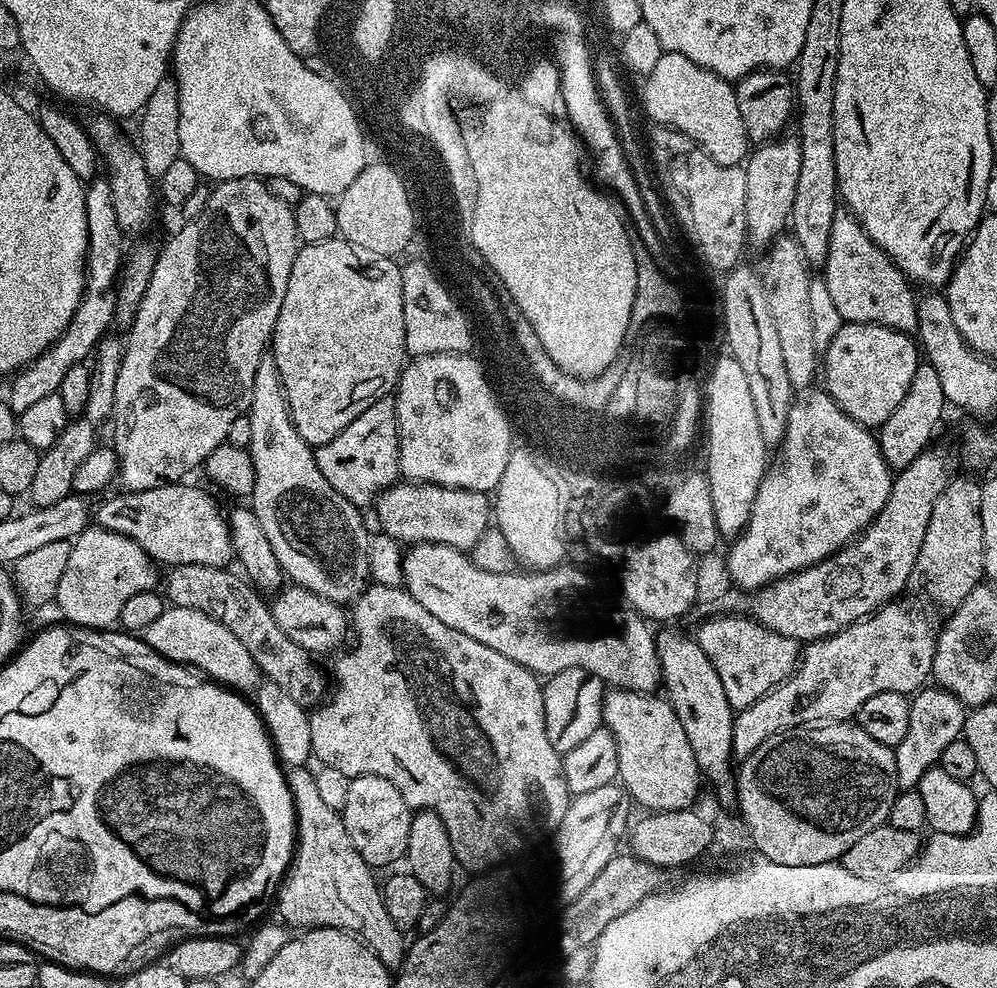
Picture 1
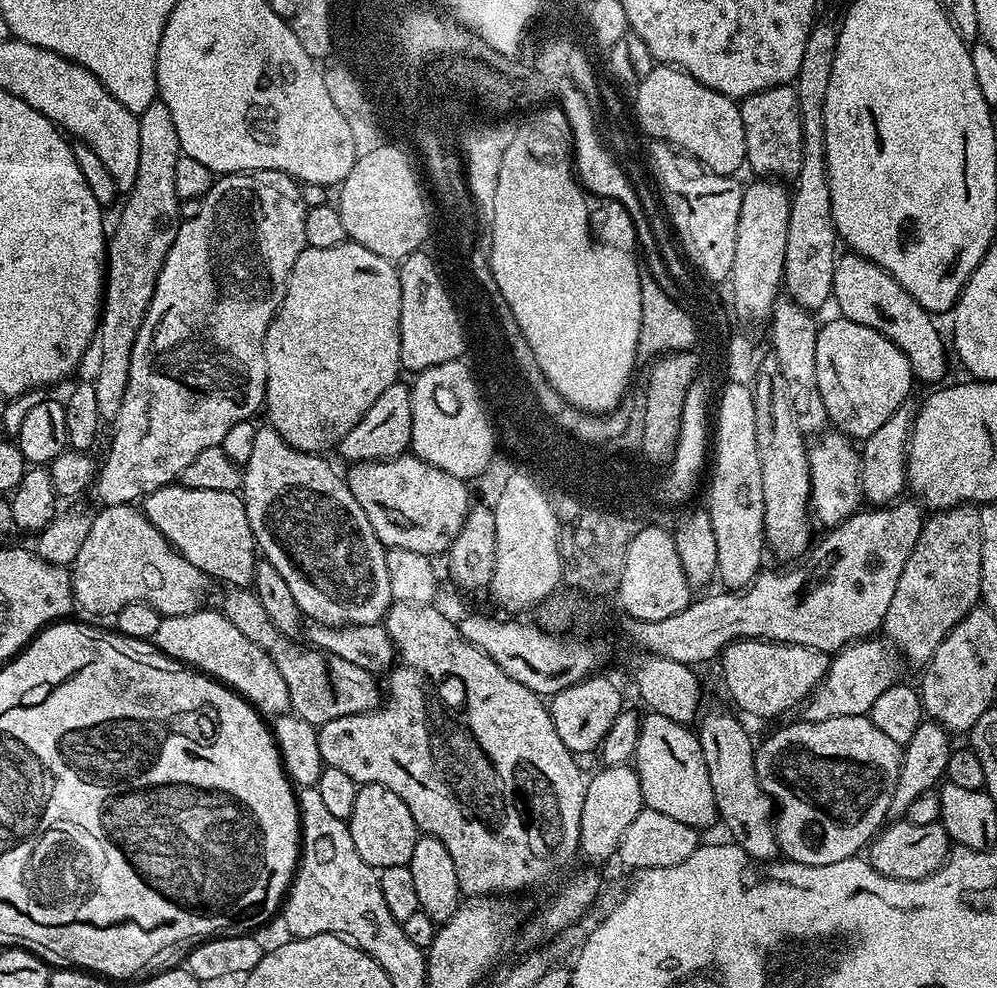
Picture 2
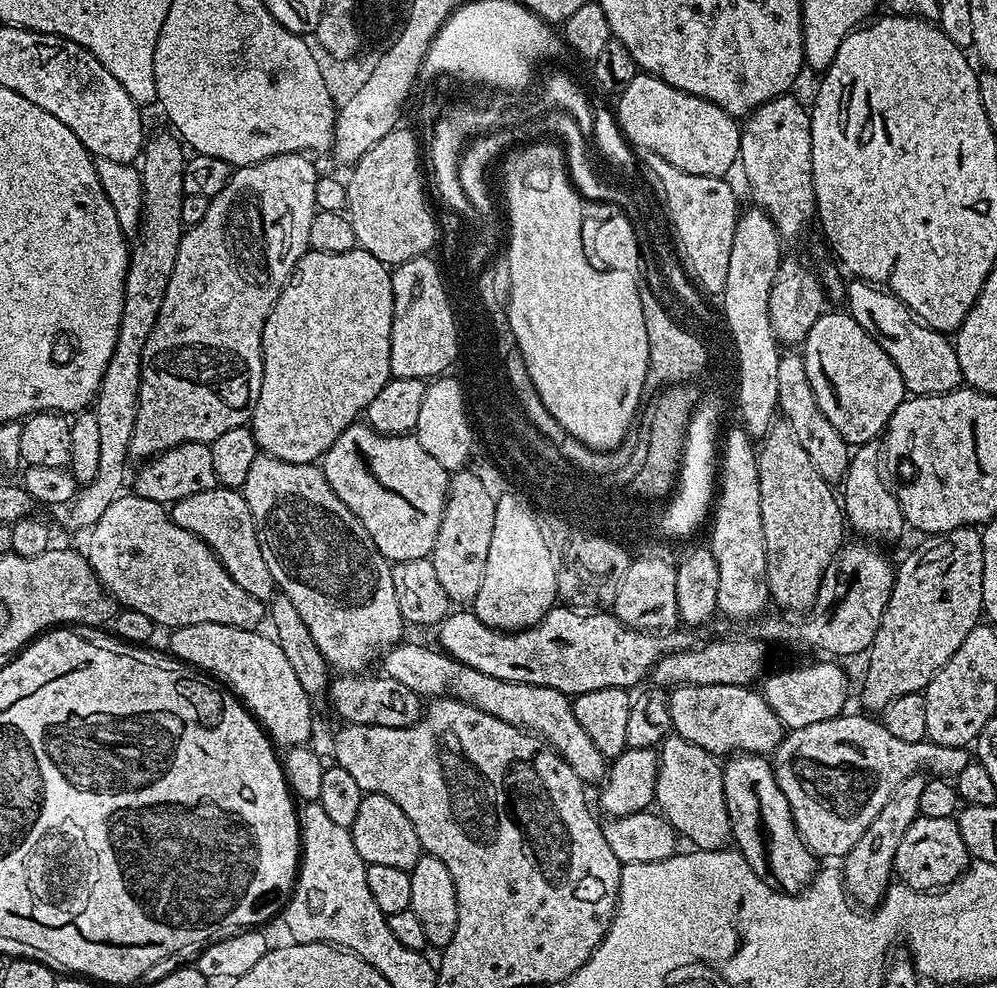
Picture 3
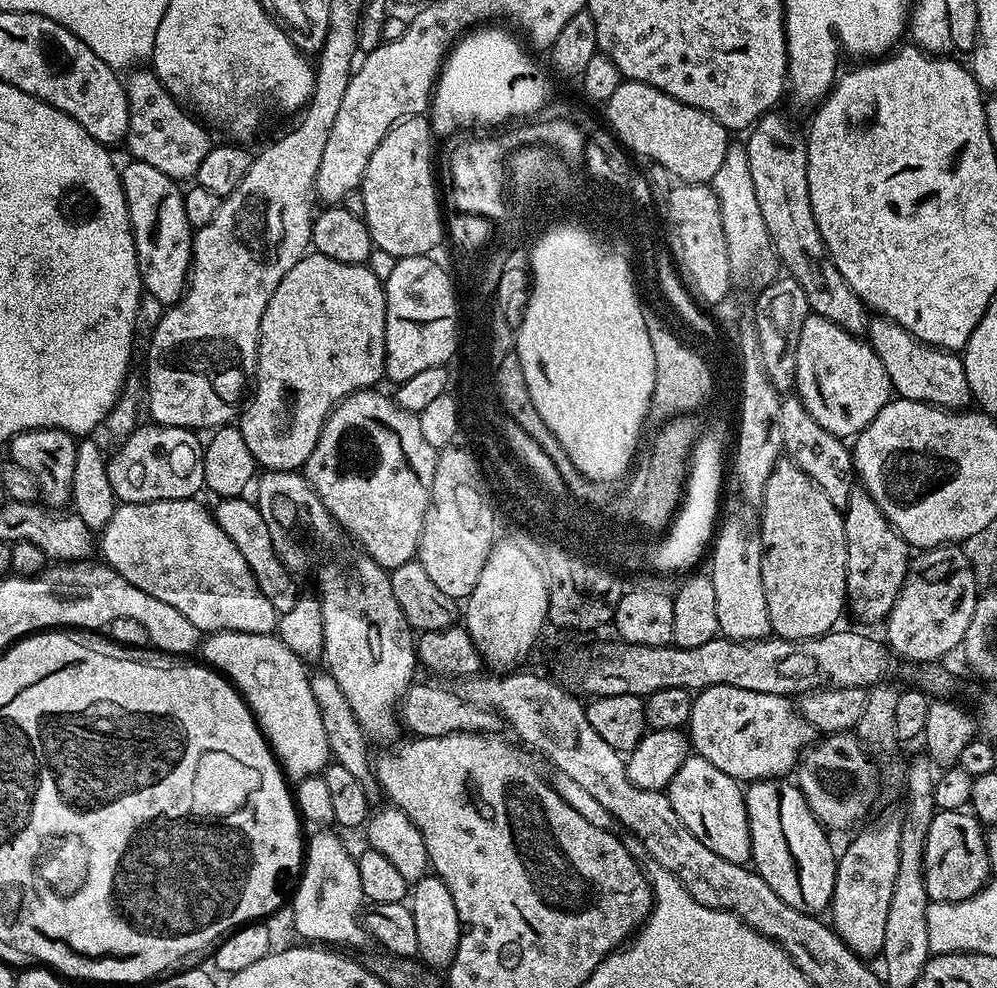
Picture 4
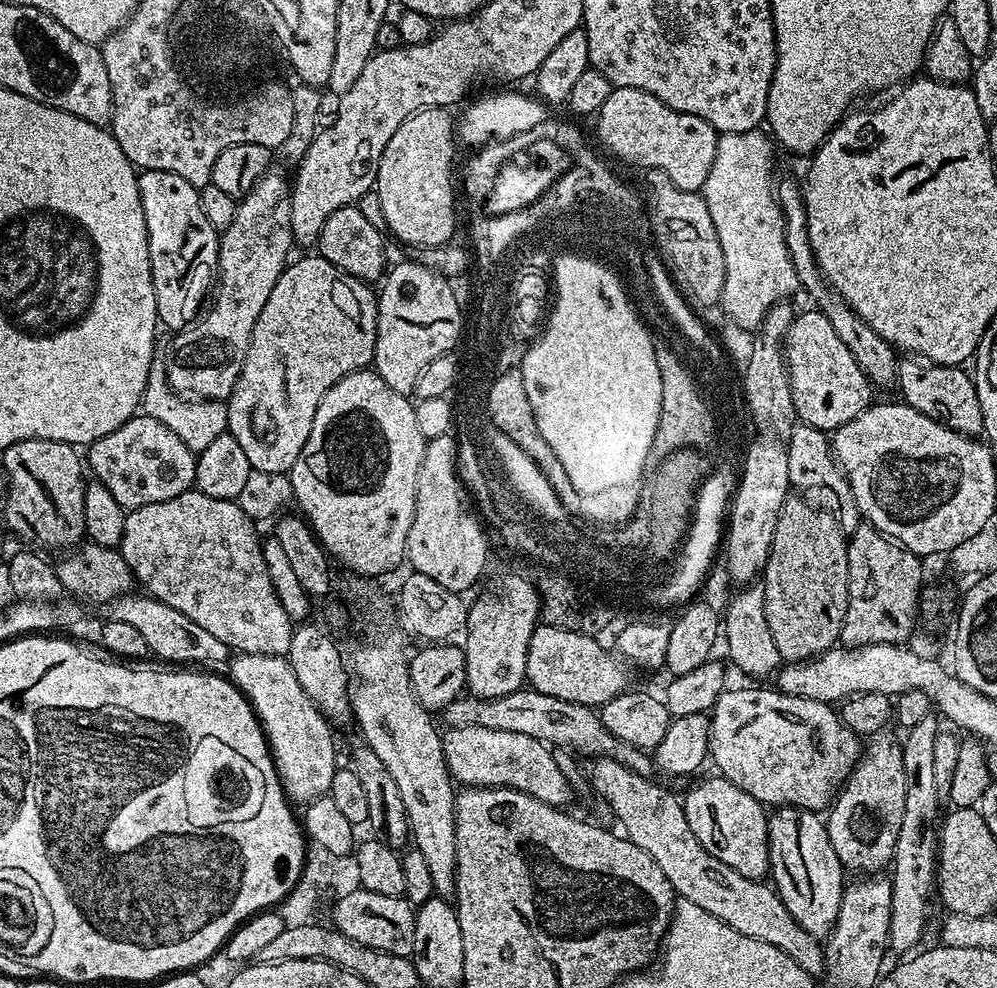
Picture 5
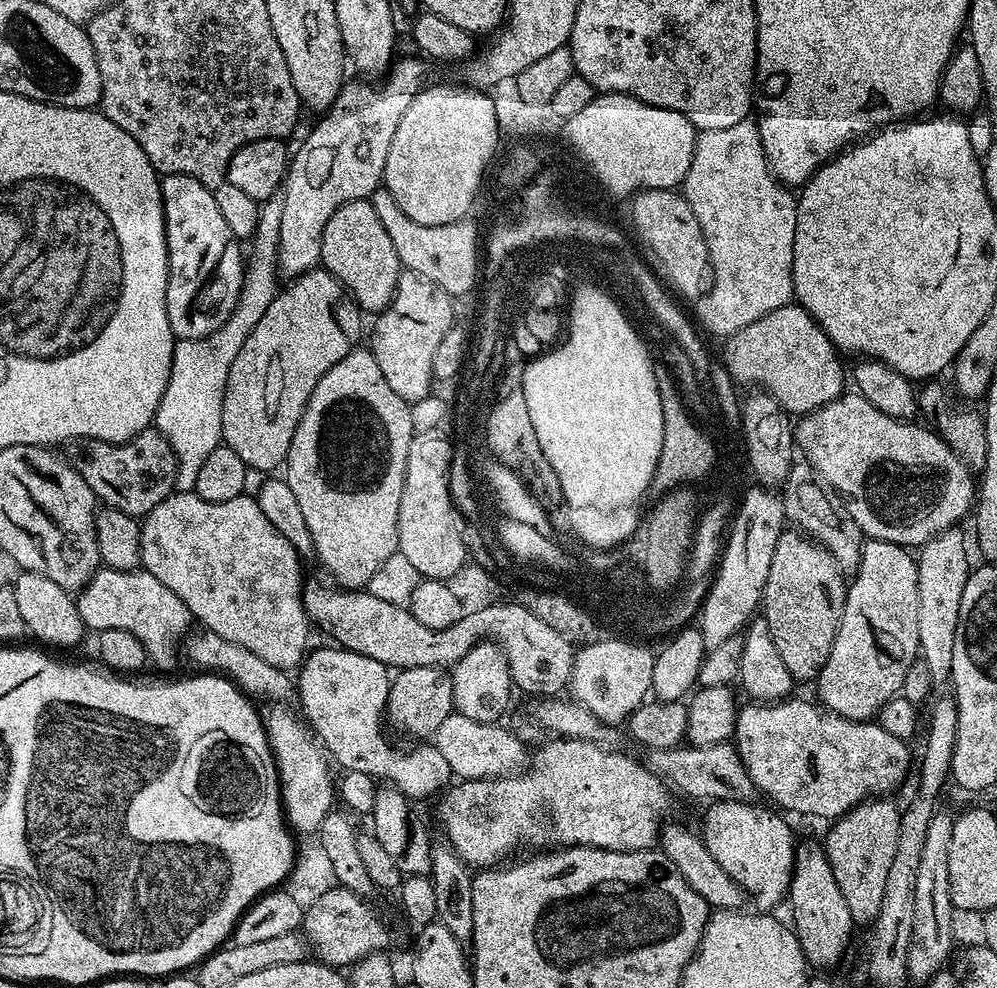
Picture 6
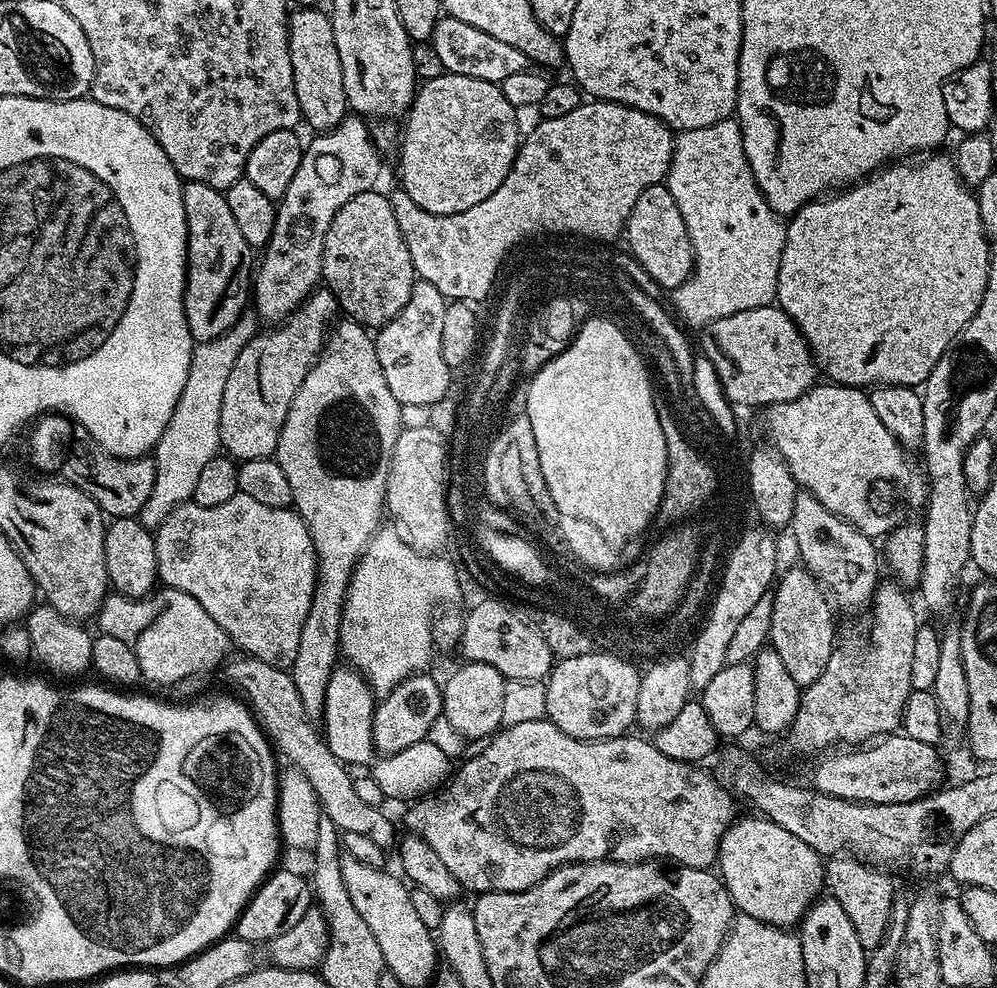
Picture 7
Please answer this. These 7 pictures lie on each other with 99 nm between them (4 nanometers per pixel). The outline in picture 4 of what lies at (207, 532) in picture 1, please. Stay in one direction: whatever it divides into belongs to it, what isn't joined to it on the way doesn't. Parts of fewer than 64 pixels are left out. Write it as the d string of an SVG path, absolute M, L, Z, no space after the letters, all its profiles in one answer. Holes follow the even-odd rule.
M224 498L217 504L220 505L214 508L214 515L218 526L222 526L226 538L230 538L230 542L238 546L242 558L246 558L246 566L250 566L250 574L254 574L258 590L266 594L270 606L274 606L276 613L291 610L298 595L296 584L292 581L293 573L276 557L276 551L270 542L270 530L266 530L266 521L262 519L262 514L257 510L255 503L248 498Z

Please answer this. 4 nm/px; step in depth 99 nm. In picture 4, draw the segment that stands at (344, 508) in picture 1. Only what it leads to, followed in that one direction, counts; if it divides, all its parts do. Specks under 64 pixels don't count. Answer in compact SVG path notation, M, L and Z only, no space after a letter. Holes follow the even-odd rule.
M265 471L263 475L254 484L254 503L270 530L276 557L293 573L312 568L316 575L314 592L322 606L326 670L346 694L365 734L373 741L395 741L402 732L397 708L414 683L418 659L414 629L394 598L389 569L374 562L345 532L299 471Z

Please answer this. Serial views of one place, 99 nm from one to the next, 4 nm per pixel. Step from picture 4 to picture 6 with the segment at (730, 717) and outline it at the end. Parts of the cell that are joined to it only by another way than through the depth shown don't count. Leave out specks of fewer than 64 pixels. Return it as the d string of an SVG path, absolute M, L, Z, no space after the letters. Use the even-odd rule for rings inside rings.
M785 698L779 702L748 702L745 708L743 705L736 713L734 743L744 763L744 769L750 774L750 778L754 782L757 793L764 795L765 792L765 794L773 800L771 803L775 805L777 809L783 810L785 813L797 812L800 816L821 816L822 819L828 820L827 822L832 822L847 814L850 809L857 808L858 805L863 804L865 800L884 798L892 794L892 791L907 778L908 771L910 771L911 768L913 771L914 758L912 762L912 752L908 749L909 745L903 740L894 738L894 734L886 734L886 730L882 730L882 726L878 722L847 720L838 714L828 711L827 708L821 706L819 703L813 702L813 704L811 704L808 700L796 699L797 698Z

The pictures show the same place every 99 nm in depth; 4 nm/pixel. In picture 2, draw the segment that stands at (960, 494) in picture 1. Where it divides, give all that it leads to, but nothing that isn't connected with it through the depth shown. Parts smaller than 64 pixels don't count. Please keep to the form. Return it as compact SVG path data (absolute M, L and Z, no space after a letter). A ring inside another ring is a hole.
M959 504L956 508L945 508L929 515L910 558L906 558L906 566L902 566L902 578L898 578L894 599L886 610L882 632L891 647L912 664L927 664L950 630L954 630L981 599L980 511L975 504Z

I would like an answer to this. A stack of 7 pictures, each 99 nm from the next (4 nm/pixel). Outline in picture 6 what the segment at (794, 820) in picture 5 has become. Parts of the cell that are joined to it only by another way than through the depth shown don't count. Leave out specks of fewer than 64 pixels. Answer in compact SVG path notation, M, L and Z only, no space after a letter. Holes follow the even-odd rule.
M803 839L797 843L796 864L792 867L792 884L787 899L792 900L792 924L796 927L794 940L804 951L803 959L813 969L832 970L828 968L843 958L852 940L854 925L846 898L842 898L842 890L838 890L838 882L834 882L834 870L830 870L823 843Z

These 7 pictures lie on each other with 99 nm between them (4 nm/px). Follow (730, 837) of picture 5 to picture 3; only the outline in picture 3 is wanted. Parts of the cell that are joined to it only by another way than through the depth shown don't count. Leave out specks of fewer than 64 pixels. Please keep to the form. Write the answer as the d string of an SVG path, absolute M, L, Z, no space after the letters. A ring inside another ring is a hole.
M669 734L658 745L658 778L656 779L655 807L659 815L672 824L681 837L689 840L691 847L696 850L718 850L729 843L732 827L726 810L726 794L722 786L724 769L717 757L711 756L702 746L694 746L686 742L686 738Z

